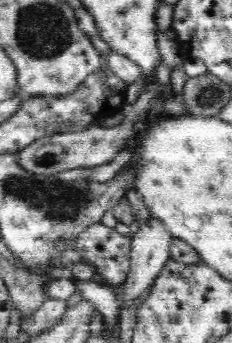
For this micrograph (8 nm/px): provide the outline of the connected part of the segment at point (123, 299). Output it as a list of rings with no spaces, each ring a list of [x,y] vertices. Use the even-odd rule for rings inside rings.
[[[149,218],[145,224],[140,225],[140,229],[131,237],[130,276],[128,283],[123,288],[123,296],[118,296],[120,311],[127,306],[131,306],[135,300],[141,298],[145,290],[149,290],[154,284],[159,277],[159,273],[170,259],[171,243],[174,240],[168,226],[165,226],[165,223],[156,218]]]

